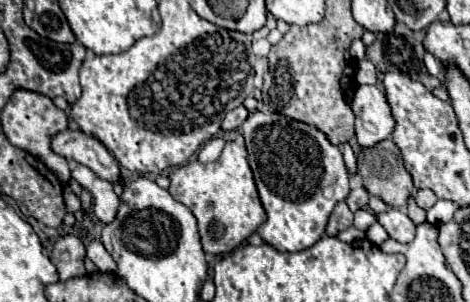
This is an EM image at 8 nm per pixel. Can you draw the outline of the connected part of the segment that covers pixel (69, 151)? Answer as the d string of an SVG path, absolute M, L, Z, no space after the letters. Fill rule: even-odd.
M65 129L53 137L53 151L65 159L73 159L85 167L89 167L99 179L105 181L121 181L119 163L107 151L107 147L95 137L85 135L83 131Z

